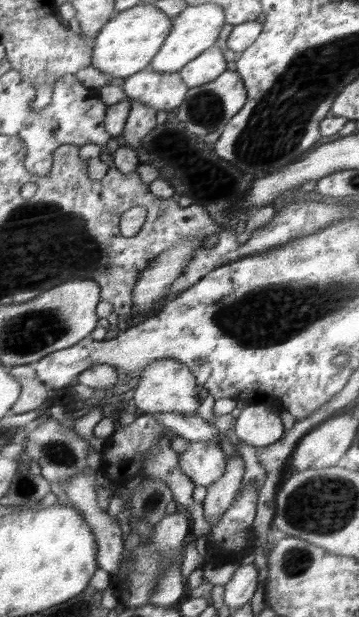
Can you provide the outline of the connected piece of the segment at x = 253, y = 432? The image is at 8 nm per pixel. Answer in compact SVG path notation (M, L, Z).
M251 404L236 419L235 433L248 445L261 449L264 445L277 442L284 427L280 417L264 409L263 404Z

